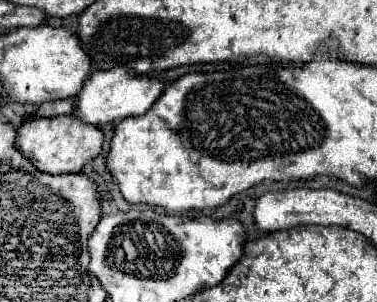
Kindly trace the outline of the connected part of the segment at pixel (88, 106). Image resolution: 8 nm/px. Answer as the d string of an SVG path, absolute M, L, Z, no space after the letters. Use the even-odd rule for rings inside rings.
M122 66L104 70L104 72L94 72L86 80L80 96L76 98L78 110L74 112L74 116L82 118L84 122L94 124L94 126L102 126L106 122L120 122L128 116L140 116L158 100L158 96L164 92L164 88L166 88L164 80L152 78L152 76L140 76Z

